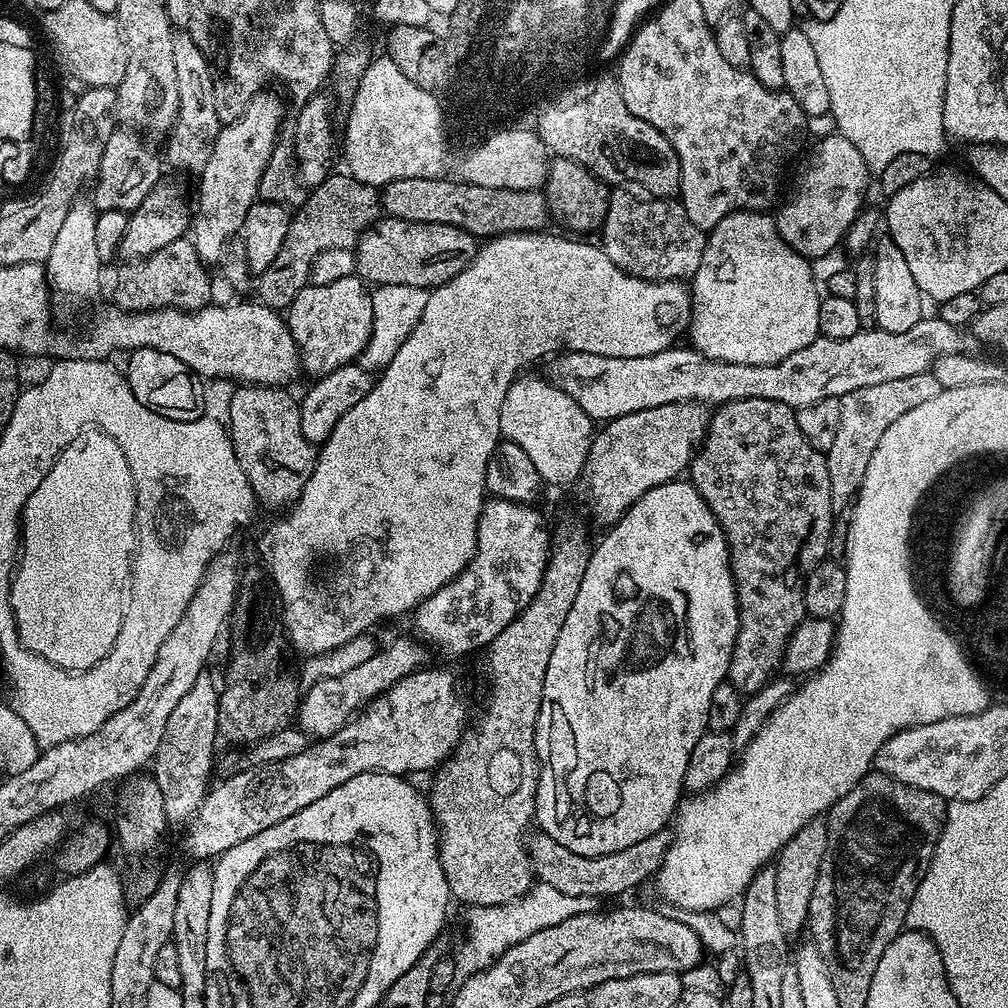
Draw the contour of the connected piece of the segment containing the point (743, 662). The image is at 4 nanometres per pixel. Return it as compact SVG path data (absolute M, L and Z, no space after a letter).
M742 398L741 400L731 400L719 405L711 413L708 422L708 433L704 436L704 443L697 447L696 454L692 457L691 472L690 483L696 487L698 494L702 494L706 506L710 506L710 510L723 524L724 534L728 537L732 576L736 580L736 597L740 603L740 633L736 639L734 654L731 655L727 679L729 683L732 683L737 689L749 696L763 688L775 675L774 670L776 668L778 670L781 667L788 640L792 637L793 630L805 620L806 613L804 610L804 576L798 570L797 560L793 556L784 556L784 552L788 552L788 544L768 544L768 540L764 540L764 528L760 528L760 524L756 524L756 516L752 516L752 520L748 520L748 524L744 524L744 508L740 508L740 504L744 504L744 496L748 496L748 500L752 500L752 492L744 492L744 484L776 484L776 488L804 488L804 492L830 492L828 458L825 453L814 450L810 446L810 442L806 442L802 430L798 430L798 418L795 411L790 406L786 406L782 402L774 402L770 398Z

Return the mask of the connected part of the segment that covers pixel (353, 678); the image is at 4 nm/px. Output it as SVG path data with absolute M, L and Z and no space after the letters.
M419 639L392 640L381 647L362 666L354 666L354 670L346 670L344 676L334 680L320 680L298 705L298 728L312 738L323 738L342 730L346 722L350 722L362 706L369 700L375 700L390 686L394 686L402 678L417 671L425 663L425 645Z

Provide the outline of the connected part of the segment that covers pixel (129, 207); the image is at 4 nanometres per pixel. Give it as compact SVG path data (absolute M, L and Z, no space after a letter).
M124 126L117 127L110 134L110 142L106 142L106 150L102 150L102 162L94 181L95 207L100 212L118 210L130 214L139 206L142 198L146 198L146 194L150 194L150 190L154 190L154 186L160 183L162 160L152 153L152 148L147 143L151 144L141 133Z

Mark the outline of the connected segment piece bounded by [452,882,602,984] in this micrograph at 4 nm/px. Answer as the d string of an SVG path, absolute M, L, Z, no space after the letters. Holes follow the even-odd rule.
M538 882L529 889L528 893L510 904L499 904L494 907L478 907L473 905L466 916L466 938L460 948L453 953L455 962L455 980L461 984L474 973L484 971L497 961L506 950L518 942L525 941L538 930L548 929L550 926L564 922L566 918L576 917L578 914L597 912L601 909L601 897L594 895L564 894L554 886L546 886ZM552 906L552 916L548 910Z

